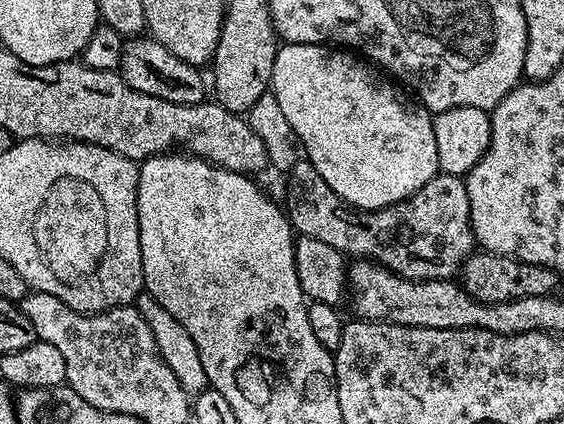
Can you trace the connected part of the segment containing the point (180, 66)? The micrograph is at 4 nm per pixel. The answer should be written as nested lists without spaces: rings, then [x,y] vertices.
[[[140,34],[128,39],[121,50],[121,62],[118,66],[119,77],[133,90],[149,94],[153,98],[165,98],[165,102],[178,104],[202,104],[203,76],[198,67],[185,63],[177,54],[165,50],[161,42],[152,40],[150,35]]]

